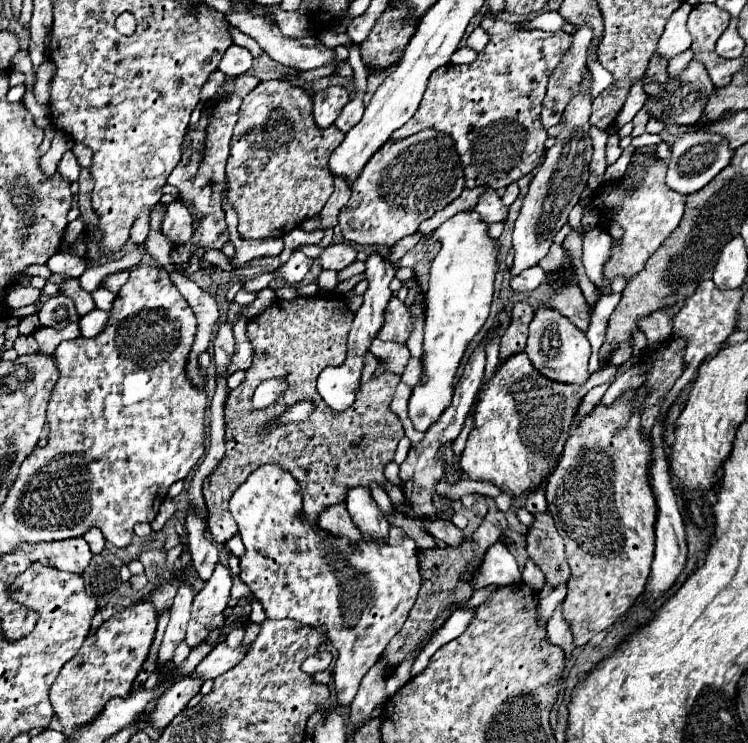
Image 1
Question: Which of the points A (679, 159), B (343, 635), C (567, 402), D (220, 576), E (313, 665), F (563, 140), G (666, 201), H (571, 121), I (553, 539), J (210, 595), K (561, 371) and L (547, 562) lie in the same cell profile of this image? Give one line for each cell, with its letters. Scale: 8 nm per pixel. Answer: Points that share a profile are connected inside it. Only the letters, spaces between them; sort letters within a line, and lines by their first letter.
A
B
C
D J
E
F H
G
I L
K

